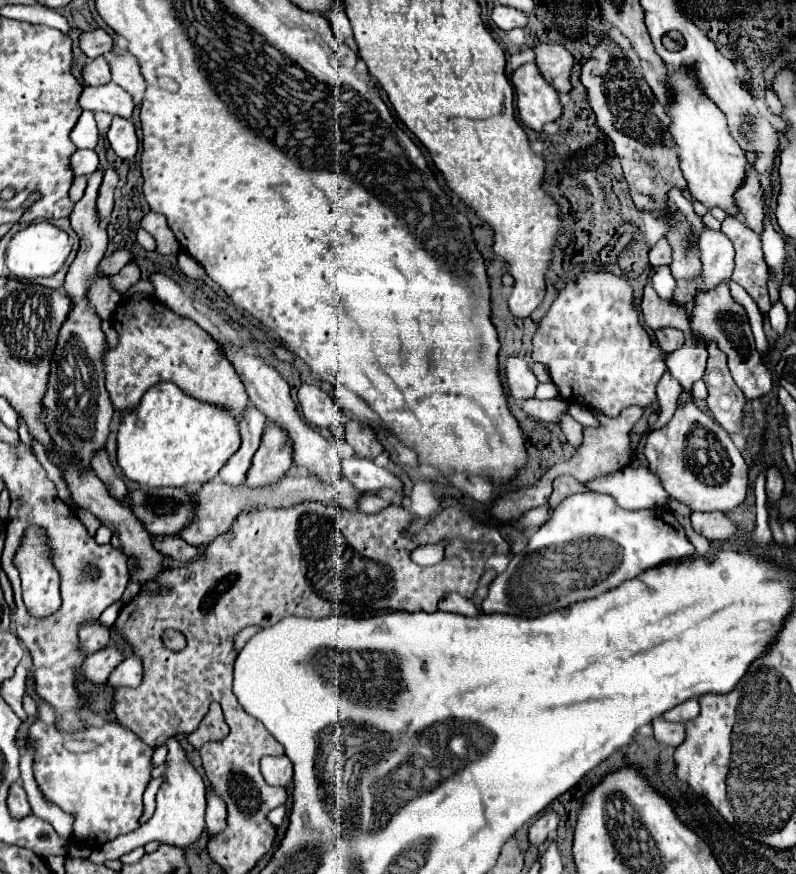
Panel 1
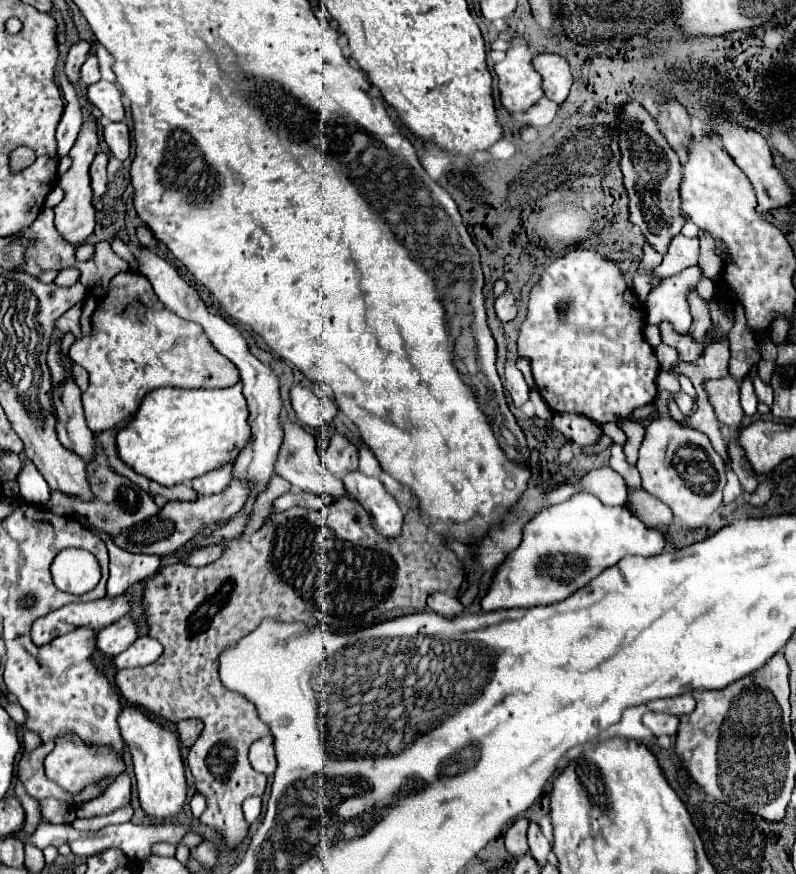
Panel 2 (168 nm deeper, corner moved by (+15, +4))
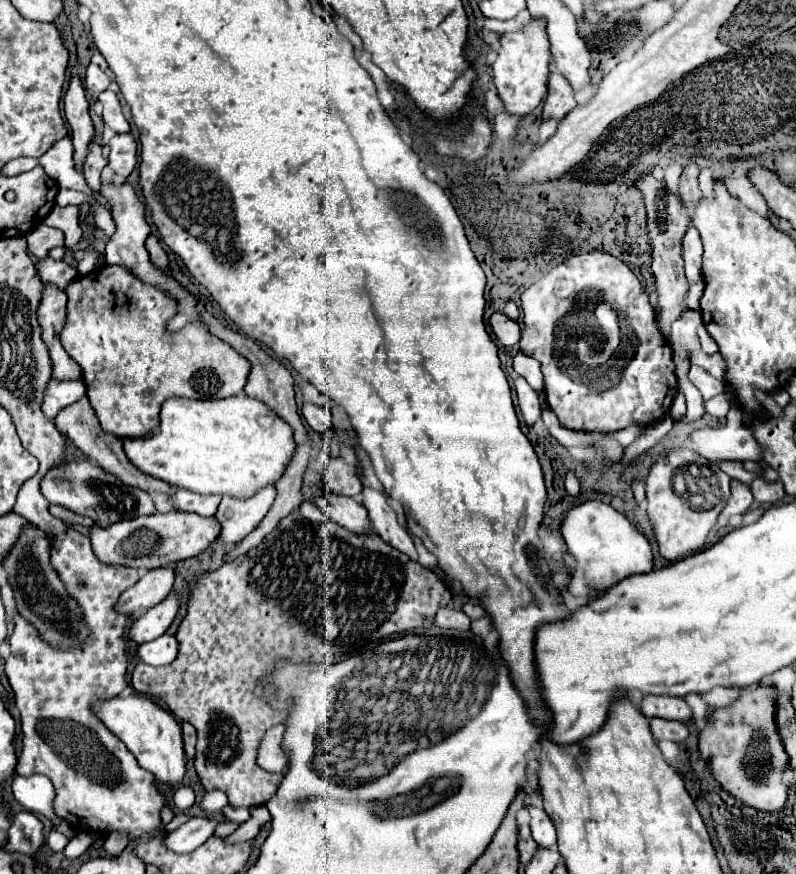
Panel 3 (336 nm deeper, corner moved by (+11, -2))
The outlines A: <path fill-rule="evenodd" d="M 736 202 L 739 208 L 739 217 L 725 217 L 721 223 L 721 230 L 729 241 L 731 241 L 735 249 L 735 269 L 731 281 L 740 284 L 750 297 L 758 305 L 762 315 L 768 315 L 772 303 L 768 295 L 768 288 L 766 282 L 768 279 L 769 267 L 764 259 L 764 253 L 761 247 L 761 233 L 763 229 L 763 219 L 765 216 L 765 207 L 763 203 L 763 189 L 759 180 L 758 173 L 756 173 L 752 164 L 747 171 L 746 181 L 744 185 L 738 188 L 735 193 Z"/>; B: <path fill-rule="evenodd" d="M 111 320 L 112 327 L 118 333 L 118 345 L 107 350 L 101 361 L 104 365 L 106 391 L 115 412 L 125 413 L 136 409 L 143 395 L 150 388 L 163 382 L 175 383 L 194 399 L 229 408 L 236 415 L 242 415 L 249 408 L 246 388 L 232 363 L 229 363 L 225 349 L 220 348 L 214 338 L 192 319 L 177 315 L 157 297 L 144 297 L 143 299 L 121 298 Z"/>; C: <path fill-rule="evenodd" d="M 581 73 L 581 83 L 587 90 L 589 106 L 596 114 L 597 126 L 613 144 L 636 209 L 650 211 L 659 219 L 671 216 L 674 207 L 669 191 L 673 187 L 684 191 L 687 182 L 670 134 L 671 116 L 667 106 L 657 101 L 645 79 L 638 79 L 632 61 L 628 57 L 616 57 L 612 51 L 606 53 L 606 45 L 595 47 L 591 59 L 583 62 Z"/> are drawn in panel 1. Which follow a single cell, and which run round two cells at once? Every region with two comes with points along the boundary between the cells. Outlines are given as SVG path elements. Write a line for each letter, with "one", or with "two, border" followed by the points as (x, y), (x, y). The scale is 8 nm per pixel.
A: two, border (736, 218), (748, 226), (759, 234)
B: one
C: one

